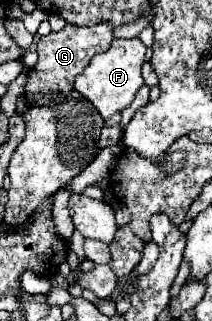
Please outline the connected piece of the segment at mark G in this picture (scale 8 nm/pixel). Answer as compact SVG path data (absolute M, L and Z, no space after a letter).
M102 22L92 28L80 28L76 24L66 24L60 32L50 32L48 36L38 40L36 52L38 62L28 72L28 82L24 86L24 96L28 100L28 106L46 106L52 102L52 98L58 92L70 92L74 90L74 78L88 66L94 54L106 52L112 44L112 26Z

